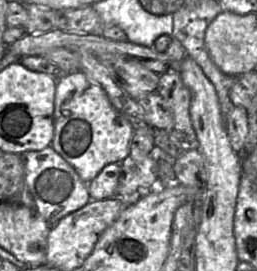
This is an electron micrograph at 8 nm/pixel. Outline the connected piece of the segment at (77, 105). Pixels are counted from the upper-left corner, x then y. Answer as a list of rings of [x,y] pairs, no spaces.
[[[82,71],[57,79],[54,103],[54,137],[50,144],[90,183],[110,163],[121,163],[129,154],[134,125],[112,105],[103,88]]]

